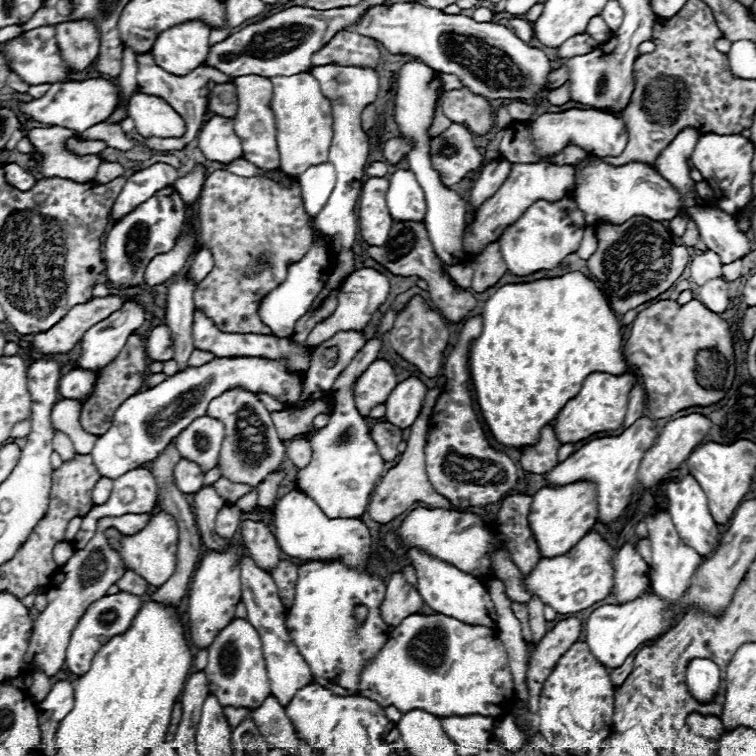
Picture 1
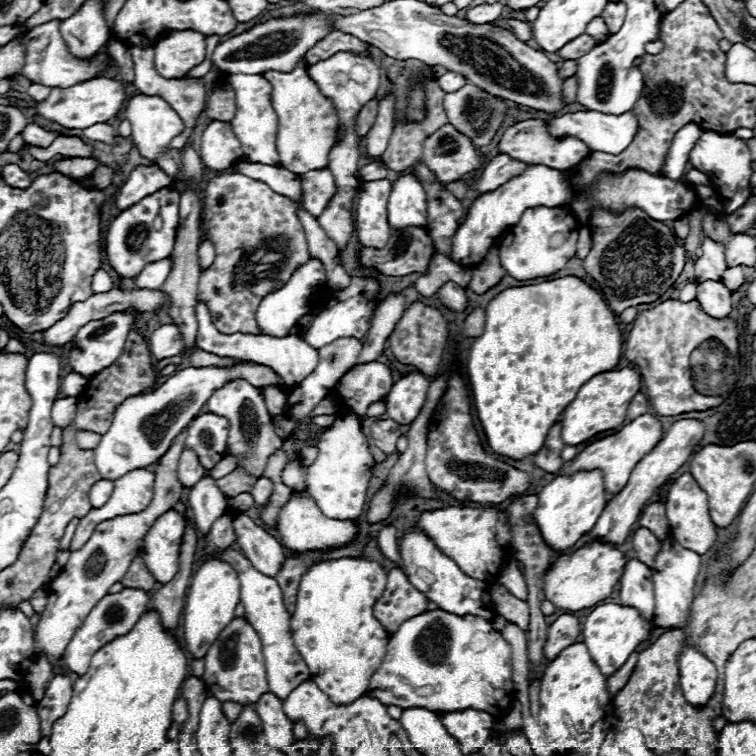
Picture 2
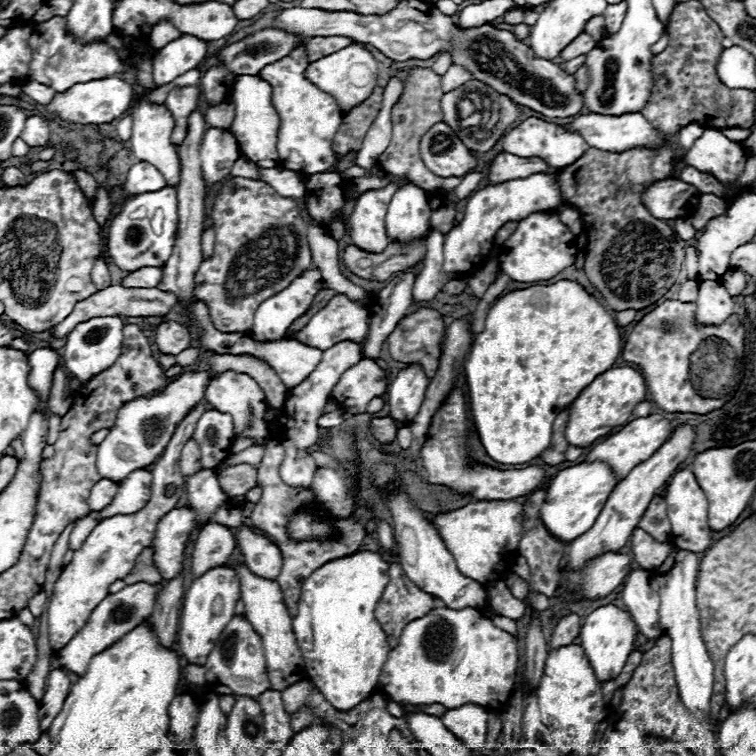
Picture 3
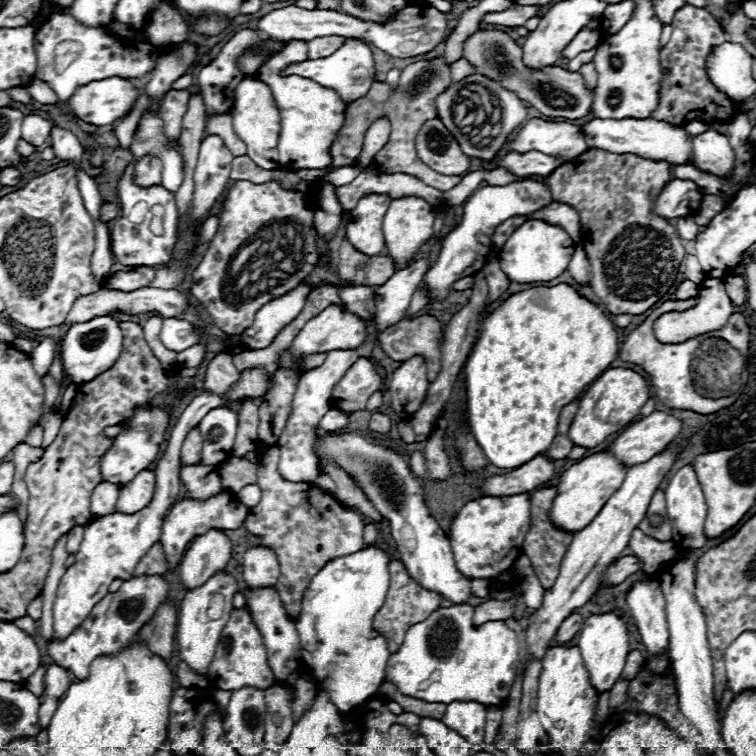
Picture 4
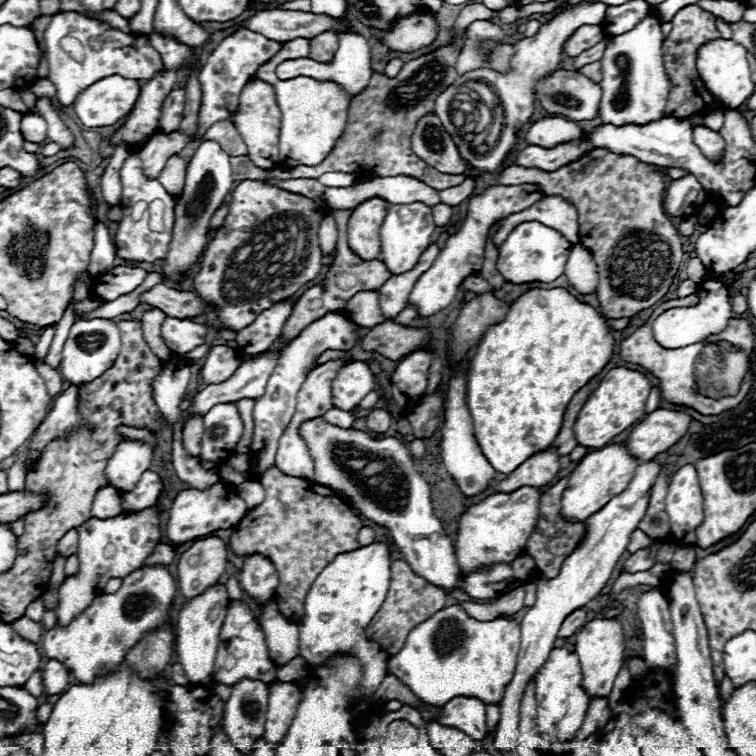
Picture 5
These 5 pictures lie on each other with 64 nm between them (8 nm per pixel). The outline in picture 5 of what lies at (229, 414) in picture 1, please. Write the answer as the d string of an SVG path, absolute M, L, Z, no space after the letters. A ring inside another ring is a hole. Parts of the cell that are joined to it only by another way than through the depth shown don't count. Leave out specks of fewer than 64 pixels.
M216 346L208 352L202 364L202 380L206 384L220 384L228 380L238 368L238 352L230 346Z

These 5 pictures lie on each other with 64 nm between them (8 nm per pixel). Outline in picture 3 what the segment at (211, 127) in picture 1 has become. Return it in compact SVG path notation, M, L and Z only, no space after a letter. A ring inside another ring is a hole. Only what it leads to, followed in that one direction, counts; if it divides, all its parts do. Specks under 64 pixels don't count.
M208 128L200 142L200 160L202 160L206 190L212 190L214 184L224 180L238 158L240 152L234 134L230 130Z

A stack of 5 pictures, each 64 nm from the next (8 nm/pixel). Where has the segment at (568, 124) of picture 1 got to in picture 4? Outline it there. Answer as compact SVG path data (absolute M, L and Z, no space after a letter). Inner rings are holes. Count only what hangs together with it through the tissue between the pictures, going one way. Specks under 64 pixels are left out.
M594 118L582 124L582 134L586 138L588 148L600 148L600 150L614 152L614 154L634 152L650 160L670 160L670 164L692 164L690 160L692 140L686 136L684 126L674 128L666 122L658 122L650 118L622 118L622 120Z

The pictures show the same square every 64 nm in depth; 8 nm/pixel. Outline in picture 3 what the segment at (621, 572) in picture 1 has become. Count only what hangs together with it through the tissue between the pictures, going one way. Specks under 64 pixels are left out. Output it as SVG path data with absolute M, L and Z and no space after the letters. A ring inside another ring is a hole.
M632 568L624 580L622 602L634 616L638 630L646 638L660 638L664 630L658 624L658 608L660 596L658 588L650 584L650 572L644 568Z

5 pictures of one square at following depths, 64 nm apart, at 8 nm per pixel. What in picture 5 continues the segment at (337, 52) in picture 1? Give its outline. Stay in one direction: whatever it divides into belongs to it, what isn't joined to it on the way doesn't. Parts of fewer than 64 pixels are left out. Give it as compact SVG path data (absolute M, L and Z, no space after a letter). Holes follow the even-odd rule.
M324 32L322 36L316 36L314 40L310 40L310 56L312 60L332 60L334 52L338 48L338 36L332 32Z

